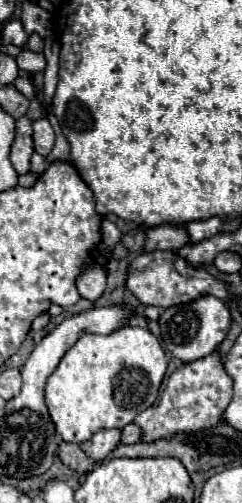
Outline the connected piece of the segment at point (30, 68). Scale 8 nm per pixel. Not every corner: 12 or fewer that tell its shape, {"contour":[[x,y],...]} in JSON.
{"contour":[[22,50],[16,58],[22,72],[42,72],[44,54]]}

